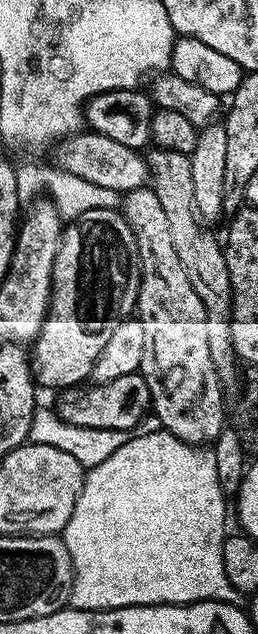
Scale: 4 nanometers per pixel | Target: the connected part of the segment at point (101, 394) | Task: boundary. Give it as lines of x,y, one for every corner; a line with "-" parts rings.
139,372
122,374
122,378
114,378
114,382
105,384
92,382
87,386
65,388
59,396
60,405
55,405
54,408
57,416
61,416
68,424
94,430
122,430
131,433
139,429
141,420
149,415
152,407
150,386
146,386
144,377

